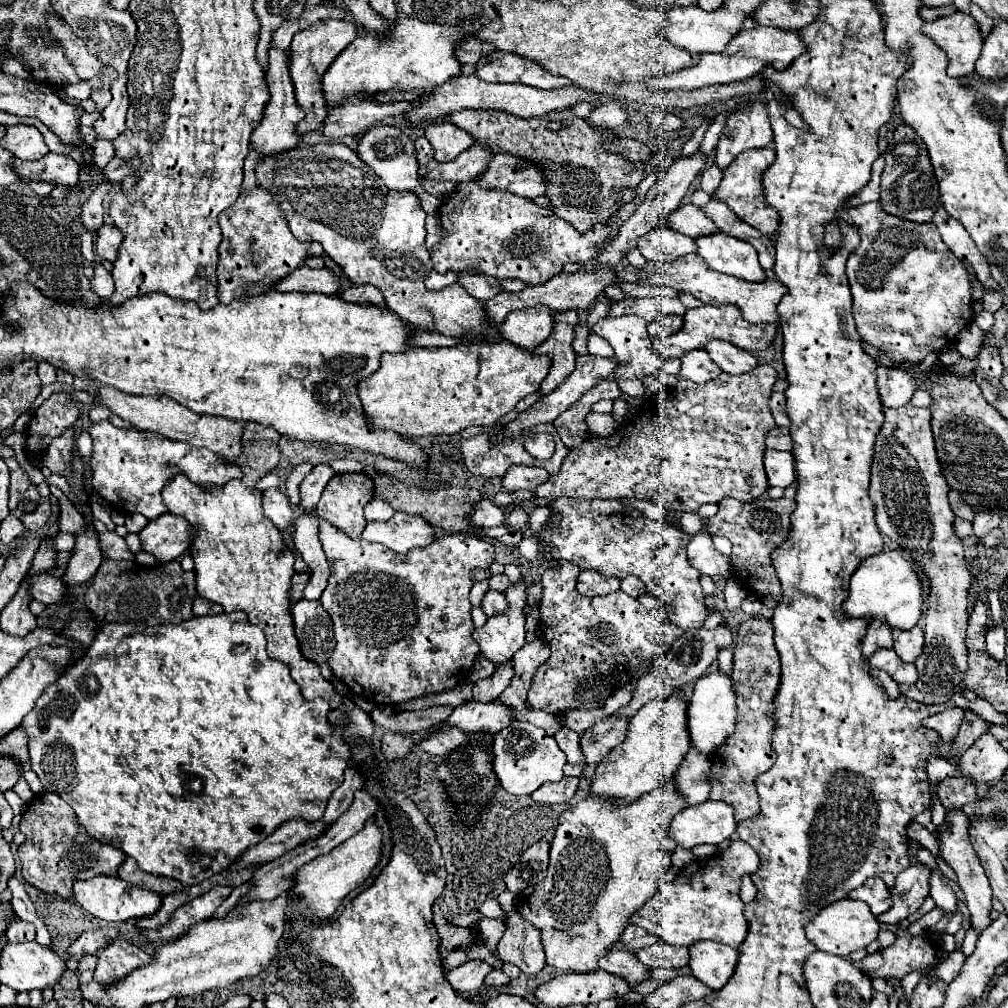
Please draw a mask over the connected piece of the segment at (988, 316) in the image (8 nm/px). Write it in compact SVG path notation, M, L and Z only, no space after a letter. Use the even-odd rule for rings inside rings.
M982 310L977 313L974 318L974 322L981 328L983 331L990 330L994 324L994 315L986 310Z

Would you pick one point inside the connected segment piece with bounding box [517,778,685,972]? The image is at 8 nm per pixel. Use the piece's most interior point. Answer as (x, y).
(607, 859)

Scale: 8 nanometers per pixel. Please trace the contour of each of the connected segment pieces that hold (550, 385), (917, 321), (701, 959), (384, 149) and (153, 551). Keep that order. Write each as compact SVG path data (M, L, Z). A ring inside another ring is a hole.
M573 310L557 312L553 336L549 336L543 344L539 344L533 350L535 354L551 356L551 372L539 388L541 396L547 396L553 388L557 388L559 384L563 384L569 378L569 372L573 372L575 352L571 348L571 342L575 336L575 332L573 332L575 324L577 324L577 312L573 312Z
M867 202L861 206L849 206L841 212L841 218L859 228L861 244L851 252L847 260L847 278L853 294L853 318L861 340L869 346L879 348L883 354L877 358L883 366L899 366L903 362L917 364L929 352L939 352L949 346L955 336L973 320L971 310L971 292L969 288L969 272L965 272L965 264L945 248L937 228L933 222L917 224L897 216L889 216L881 210L879 202Z
M697 942L689 946L689 952L689 968L693 970L693 976L709 988L719 990L729 976L733 976L733 968L737 966L737 948L721 946L717 942Z
M377 124L371 130L367 130L361 140L359 140L359 148L357 154L361 156L361 160L365 160L365 164L369 164L385 182L387 188L393 190L413 190L423 204L423 210L427 214L435 214L439 208L439 200L431 194L425 194L423 186L419 184L419 162L417 162L417 152L415 152L415 144L413 140L397 126L389 126L389 124Z
M165 514L157 520L149 520L139 532L139 538L143 552L155 556L157 562L169 562L177 560L189 548L191 534L191 526L181 516Z

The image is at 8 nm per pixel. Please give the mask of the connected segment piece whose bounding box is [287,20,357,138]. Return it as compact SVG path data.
M323 20L293 36L293 42L287 48L287 52L289 52L289 70L291 70L291 80L295 86L295 96L297 96L299 106L305 110L305 118L301 120L301 124L297 124L297 134L301 138L321 128L327 116L327 104L321 90L321 76L329 68L329 64L335 60L335 56L341 50L345 50L347 44L353 42L355 38L357 38L355 24L345 22L345 20Z

